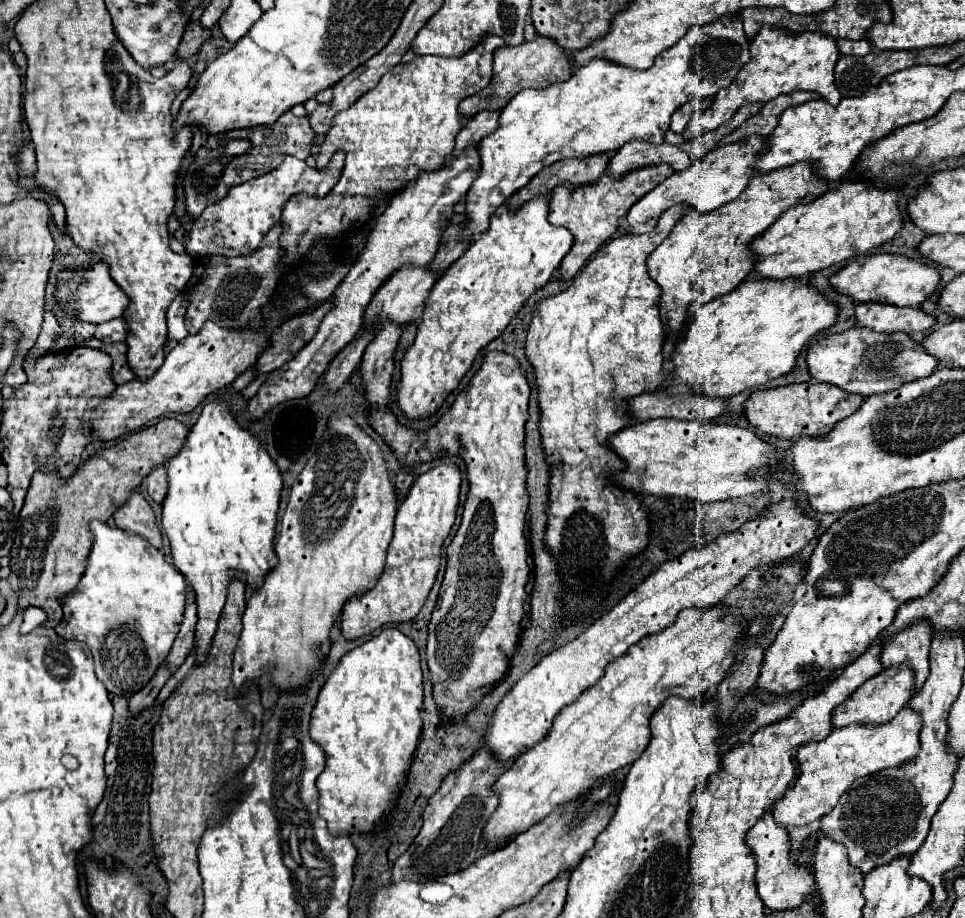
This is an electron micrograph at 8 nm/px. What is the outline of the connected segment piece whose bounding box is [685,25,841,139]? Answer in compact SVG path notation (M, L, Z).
M763 25L759 33L751 39L749 51L751 51L751 63L739 71L739 75L731 81L727 89L715 95L711 107L703 109L693 117L691 125L685 131L687 139L695 139L703 131L711 131L713 127L719 127L721 123L731 119L733 113L745 103L759 103L759 101L767 103L781 93L803 89L803 91L817 91L831 105L837 105L841 101L841 93L837 91L833 79L833 69L841 53L831 35L823 35L819 31L791 33L783 27Z

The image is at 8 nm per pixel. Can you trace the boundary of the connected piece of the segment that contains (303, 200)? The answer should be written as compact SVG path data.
M489 33L479 45L459 57L421 55L411 63L399 63L387 71L371 91L333 117L315 159L317 167L325 167L331 155L341 149L347 153L345 167L339 183L325 197L297 193L287 201L281 217L285 265L295 265L297 259L315 245L315 239L339 235L351 219L367 219L371 209L383 201L383 193L399 191L399 187L403 187L407 179L415 179L423 167L439 167L439 163L451 155L457 133L469 121L459 113L459 103L487 87L493 51L501 45L505 45L505 39Z

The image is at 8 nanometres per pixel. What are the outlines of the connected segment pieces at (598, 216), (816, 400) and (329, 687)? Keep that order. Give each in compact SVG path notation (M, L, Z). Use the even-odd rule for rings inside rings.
M659 163L653 167L639 167L633 169L621 177L613 177L611 173L603 173L595 183L585 185L573 185L573 183L561 183L551 193L551 211L549 211L549 223L555 223L559 227L567 227L575 235L575 247L567 253L567 259L561 263L561 279L575 277L585 263L611 239L611 235L617 231L619 221L627 215L627 211L649 191L653 191L655 185L659 185L663 179L667 179L673 173L673 169L667 163Z
M809 381L809 383L791 383L775 389L755 391L743 403L743 413L747 421L761 433L779 439L797 439L801 435L809 435L809 437L827 435L835 427L835 423L855 413L861 403L863 403L861 395L847 393L829 383Z
M395 627L383 629L363 645L351 649L341 657L337 667L327 677L317 705L311 713L311 739L321 743L327 763L317 777L319 789L319 815L327 821L331 833L367 833L373 823L381 819L393 801L399 775L407 775L409 759L417 747L417 739L423 727L423 685L421 665L415 643Z

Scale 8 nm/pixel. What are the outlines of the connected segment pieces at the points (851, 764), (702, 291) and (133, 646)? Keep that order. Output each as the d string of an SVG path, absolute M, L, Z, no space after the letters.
M905 707L885 725L847 725L843 729L833 729L823 741L805 743L797 751L799 777L791 789L773 805L771 813L781 827L787 825L807 825L831 811L839 797L853 785L857 777L877 773L887 767L901 765L919 753L919 731L921 719L913 709Z
M795 163L793 167L783 167L775 169L771 173L757 173L747 189L737 197L735 201L711 211L711 213L701 213L697 209L685 213L673 231L665 237L665 241L649 255L647 259L647 269L651 279L661 287L661 317L663 323L667 325L667 333L675 335L681 327L683 321L689 313L691 303L695 301L713 301L715 297L721 297L735 289L753 269L753 257L749 257L749 241L757 235L761 235L769 225L773 225L781 213L785 213L789 207L799 205L799 203L811 203L813 199L821 197L823 193L829 191L829 181L819 177L815 173L815 167L811 163Z
M97 519L89 523L89 531L93 533L93 547L87 555L85 573L81 575L77 589L61 599L63 619L59 625L61 629L55 631L65 639L77 639L89 645L95 659L95 673L109 693L135 693L147 685L159 663L167 659L167 653L177 637L185 609L185 577L173 569L165 555L141 535L131 535L125 529Z

